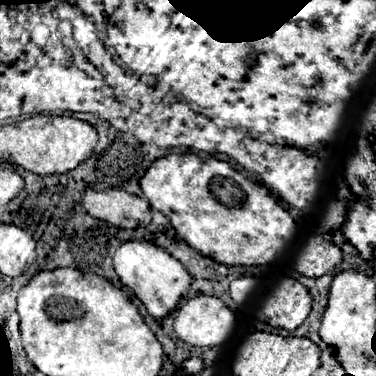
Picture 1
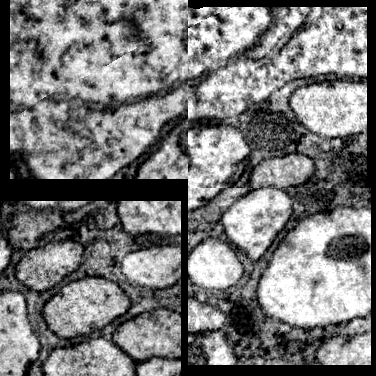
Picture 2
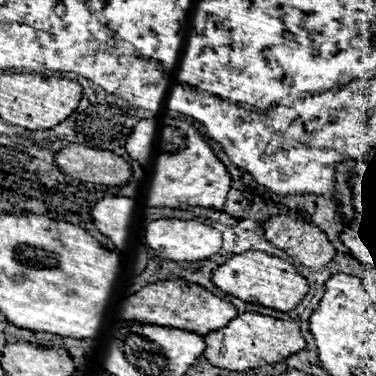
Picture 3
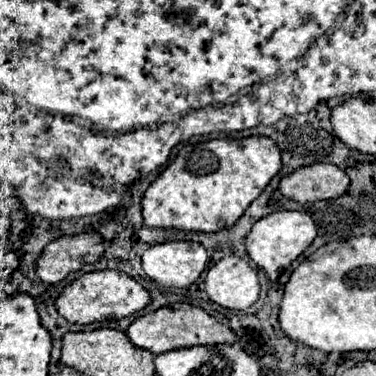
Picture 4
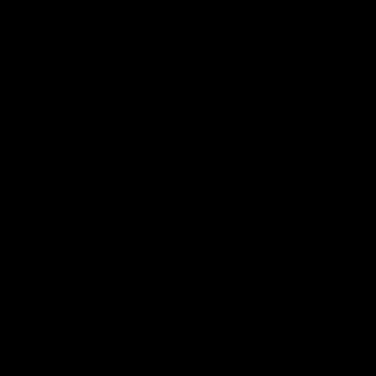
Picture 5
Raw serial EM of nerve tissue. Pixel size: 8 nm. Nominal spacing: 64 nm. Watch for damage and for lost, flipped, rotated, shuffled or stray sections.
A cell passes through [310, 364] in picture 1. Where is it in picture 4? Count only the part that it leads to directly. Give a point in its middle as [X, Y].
[108, 355]

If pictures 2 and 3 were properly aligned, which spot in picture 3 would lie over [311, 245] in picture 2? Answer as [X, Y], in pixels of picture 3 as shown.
[75, 257]

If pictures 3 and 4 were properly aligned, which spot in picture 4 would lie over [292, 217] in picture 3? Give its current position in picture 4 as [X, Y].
[76, 234]

